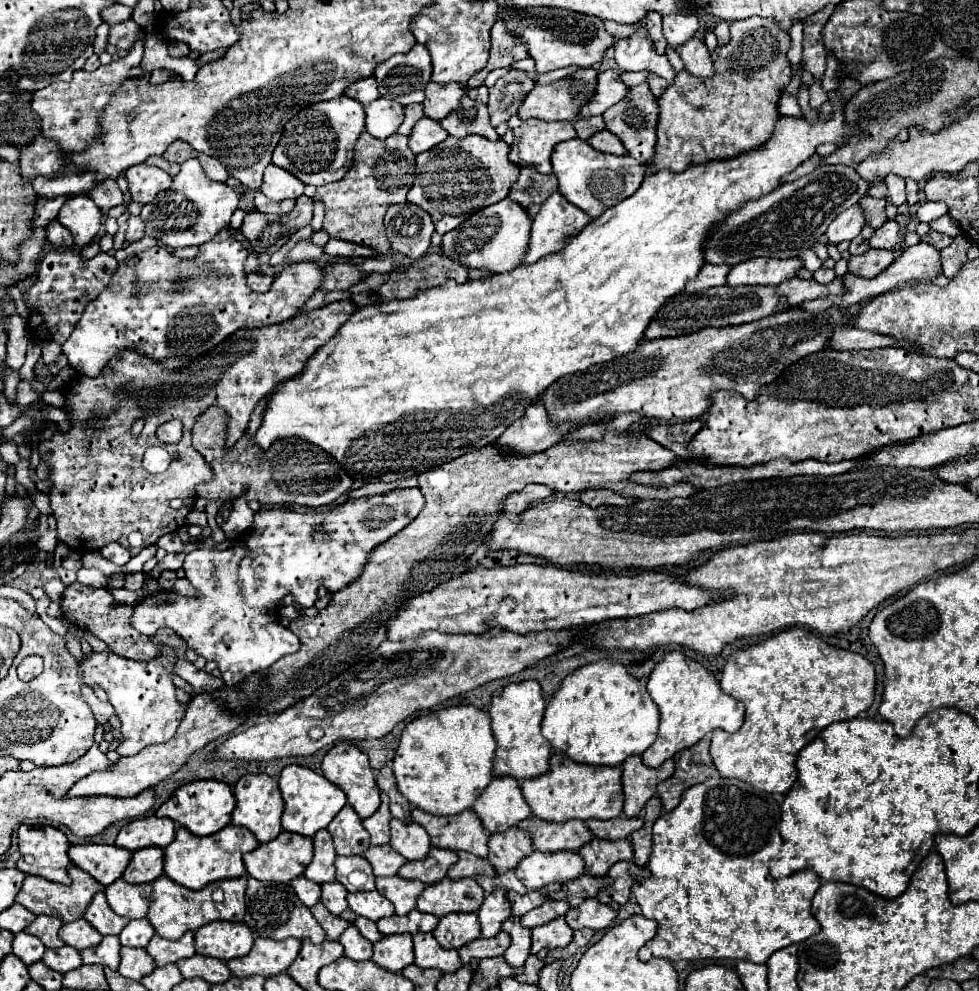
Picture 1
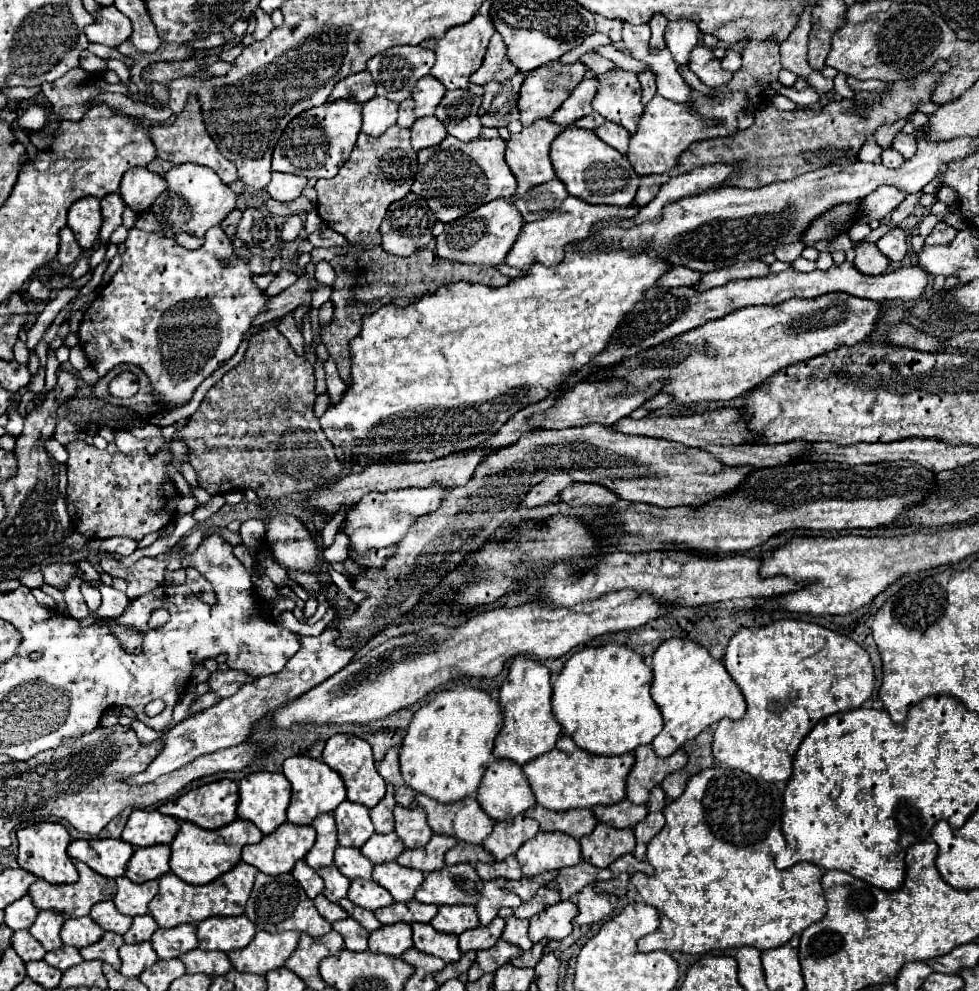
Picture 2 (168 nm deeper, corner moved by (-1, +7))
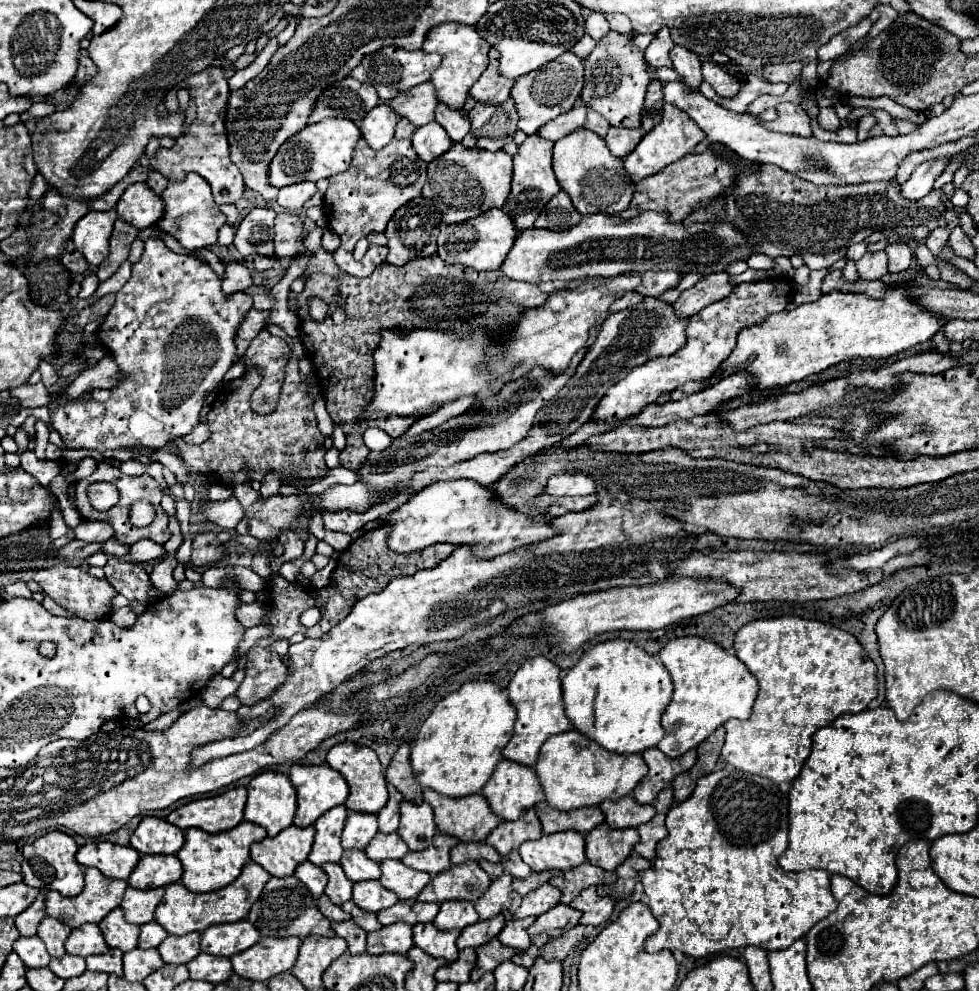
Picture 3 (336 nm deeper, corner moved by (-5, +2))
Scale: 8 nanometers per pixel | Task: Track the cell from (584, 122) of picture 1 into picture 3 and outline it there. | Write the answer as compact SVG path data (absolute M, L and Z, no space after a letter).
M588 110L588 120L586 120L586 124L584 124L584 128L588 128L588 130L592 130L592 132L596 132L598 136L606 136L606 132L608 132L608 128L610 128L610 124L598 114L598 112L594 112L594 110Z

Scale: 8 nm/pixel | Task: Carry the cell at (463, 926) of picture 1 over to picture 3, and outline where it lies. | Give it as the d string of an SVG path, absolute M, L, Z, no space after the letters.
M450 900L440 904L440 912L434 918L434 926L440 930L462 930L478 922L478 914L472 902L466 900Z

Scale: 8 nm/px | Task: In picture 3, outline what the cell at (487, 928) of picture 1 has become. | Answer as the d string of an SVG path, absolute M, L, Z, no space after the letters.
M500 876L490 884L486 894L476 902L476 912L482 920L498 916L502 910L516 912L522 902L522 896L512 890L512 876Z

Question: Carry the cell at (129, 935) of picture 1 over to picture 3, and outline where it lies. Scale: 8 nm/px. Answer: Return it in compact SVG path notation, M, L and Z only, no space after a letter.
M148 922L140 926L140 938L138 938L138 948L156 948L164 938L168 936L168 932L158 924L158 922Z

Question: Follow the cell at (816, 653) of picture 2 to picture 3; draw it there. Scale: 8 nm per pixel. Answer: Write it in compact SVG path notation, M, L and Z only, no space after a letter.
M782 616L750 622L736 632L734 650L736 658L744 662L744 666L756 676L760 690L752 708L752 716L748 720L728 720L724 724L726 740L720 756L740 772L758 774L774 780L776 784L792 782L800 774L812 748L812 734L818 728L832 724L846 712L858 714L866 710L878 692L876 666L858 644L858 640L844 630L818 620Z

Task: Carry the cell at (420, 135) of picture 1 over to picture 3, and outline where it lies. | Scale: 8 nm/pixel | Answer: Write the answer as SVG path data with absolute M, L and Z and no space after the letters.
M430 122L426 126L416 128L416 132L412 136L412 144L414 144L416 154L424 162L432 162L434 158L438 158L440 154L450 150L454 142L450 140L450 136L446 136L446 130L440 128L440 124Z

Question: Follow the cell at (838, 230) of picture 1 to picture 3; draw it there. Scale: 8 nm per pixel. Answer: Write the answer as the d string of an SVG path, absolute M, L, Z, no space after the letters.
M934 160L920 164L912 172L912 176L904 184L900 184L902 198L906 198L906 200L920 200L920 198L924 198L932 190L932 184L940 176L942 170L944 170L942 164L934 164Z

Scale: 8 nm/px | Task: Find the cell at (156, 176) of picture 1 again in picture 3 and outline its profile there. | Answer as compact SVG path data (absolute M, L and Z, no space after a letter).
M144 182L130 184L116 204L116 212L136 228L146 228L156 224L164 212L164 202L158 194Z

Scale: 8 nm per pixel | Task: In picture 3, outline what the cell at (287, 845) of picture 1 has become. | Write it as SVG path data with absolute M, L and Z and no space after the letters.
M290 826L274 838L264 838L262 842L252 844L250 858L260 864L270 876L292 876L296 866L308 858L314 844L314 834L314 826Z

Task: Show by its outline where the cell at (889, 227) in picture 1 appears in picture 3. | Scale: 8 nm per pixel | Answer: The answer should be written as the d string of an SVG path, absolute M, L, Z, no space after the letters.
M892 242L886 246L886 254L890 258L890 272L904 272L912 262L912 248L904 242Z

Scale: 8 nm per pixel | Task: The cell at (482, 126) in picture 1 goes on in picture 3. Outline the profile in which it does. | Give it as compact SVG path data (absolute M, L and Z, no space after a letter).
M440 102L436 106L436 122L448 132L454 142L462 142L466 134L470 134L470 118L458 108L452 110L448 104Z

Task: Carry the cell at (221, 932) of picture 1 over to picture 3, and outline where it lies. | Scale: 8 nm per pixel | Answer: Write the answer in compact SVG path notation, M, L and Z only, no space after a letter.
M238 920L232 924L216 924L202 932L202 952L214 954L214 956L234 956L250 946L254 946L260 940L260 932L248 922Z

